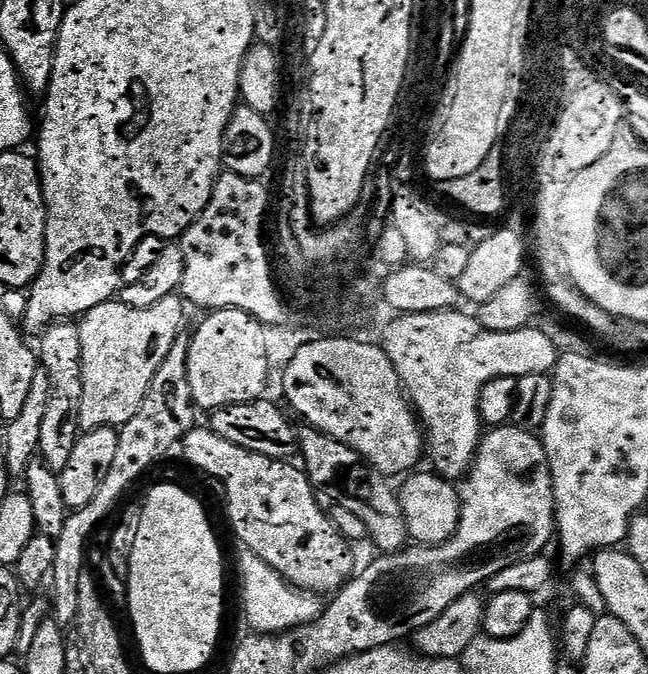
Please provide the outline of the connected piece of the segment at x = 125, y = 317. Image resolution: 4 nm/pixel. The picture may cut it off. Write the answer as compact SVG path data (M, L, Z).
M176 294L143 306L118 301L113 298L94 306L78 320L81 344L78 411L79 427L84 430L119 429L138 411L156 367L174 343L172 335L184 320L186 304Z

